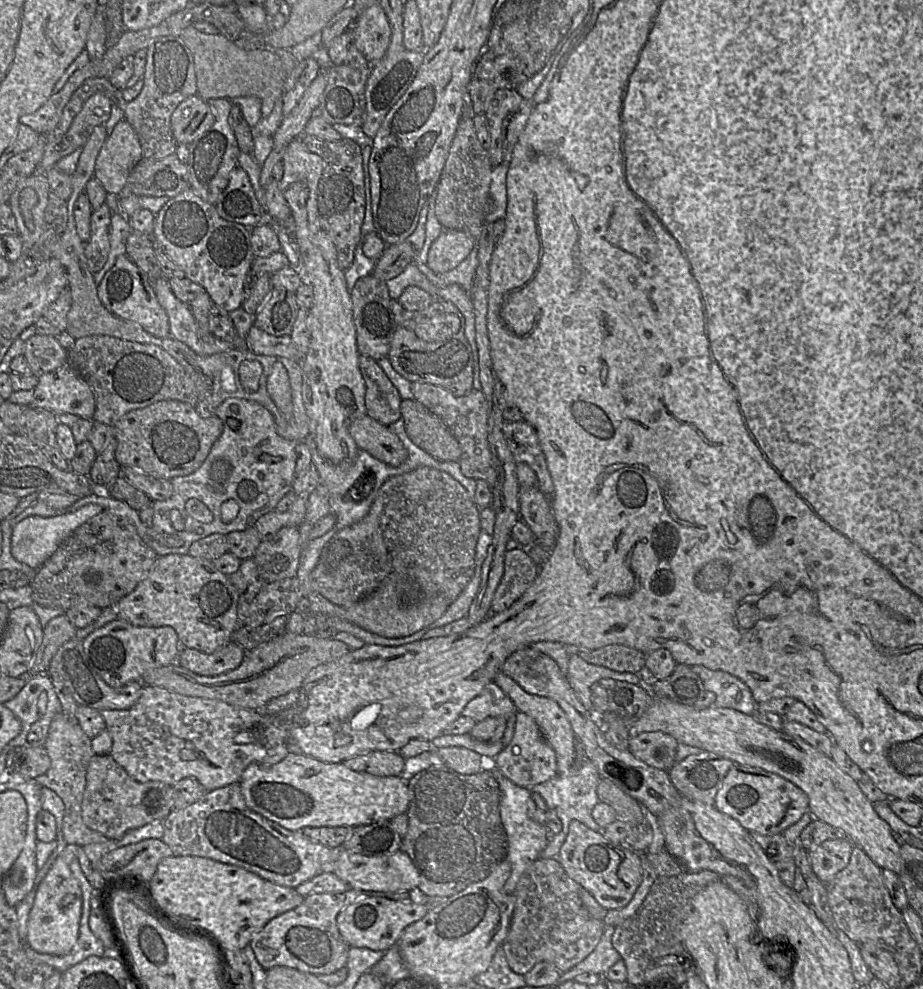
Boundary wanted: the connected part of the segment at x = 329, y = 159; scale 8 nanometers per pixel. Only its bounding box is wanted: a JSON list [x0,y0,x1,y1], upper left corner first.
[303,135,371,270]

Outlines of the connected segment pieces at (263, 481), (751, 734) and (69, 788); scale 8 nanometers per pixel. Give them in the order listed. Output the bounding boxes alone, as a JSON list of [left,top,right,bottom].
[[55,397,297,556],[628,671,903,875],[35,712,107,847]]

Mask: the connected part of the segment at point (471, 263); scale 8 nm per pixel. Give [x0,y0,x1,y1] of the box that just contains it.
[413,250,478,292]

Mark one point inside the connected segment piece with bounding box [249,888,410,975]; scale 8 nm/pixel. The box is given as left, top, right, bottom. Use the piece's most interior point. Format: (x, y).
(306, 938)

